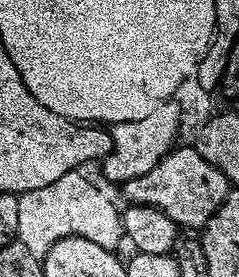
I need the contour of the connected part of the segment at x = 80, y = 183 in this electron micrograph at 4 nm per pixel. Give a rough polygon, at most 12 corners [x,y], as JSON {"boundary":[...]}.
{"boundary":[[81,171],[18,196],[17,241],[122,244],[121,213]]}

